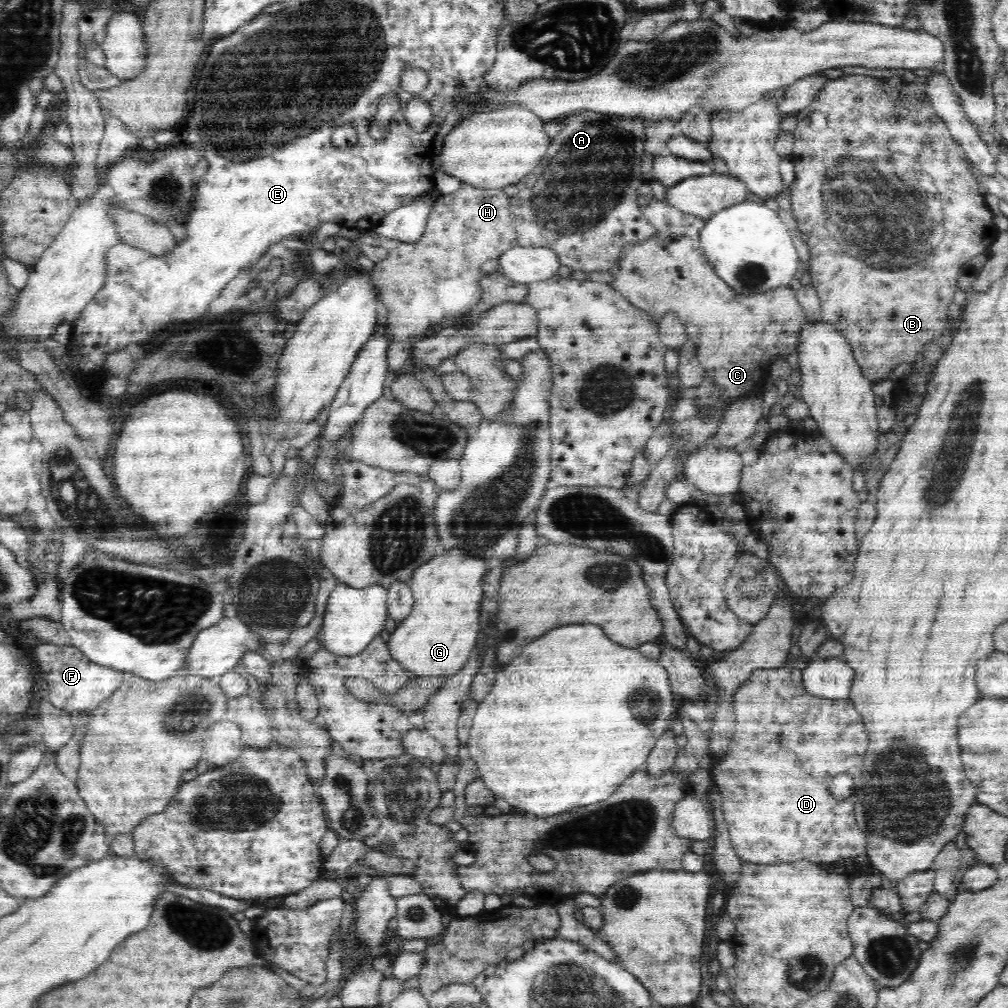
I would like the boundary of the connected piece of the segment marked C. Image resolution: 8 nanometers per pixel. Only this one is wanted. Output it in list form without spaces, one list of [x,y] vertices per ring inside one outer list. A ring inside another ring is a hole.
[[[653,198],[641,208],[643,217],[656,229],[656,234],[648,240],[638,241],[635,245],[624,245],[617,266],[610,270],[612,282],[609,285],[622,294],[632,306],[644,310],[655,322],[666,312],[673,312],[687,329],[688,339],[696,345],[699,363],[704,367],[706,376],[720,389],[720,395],[728,404],[742,396],[760,395],[766,385],[770,362],[774,356],[788,355],[795,351],[800,329],[809,320],[798,302],[795,290],[789,286],[778,287],[762,294],[736,294],[727,282],[716,274],[714,266],[708,262],[702,250],[699,234],[704,228],[705,219],[686,214],[665,200]]]

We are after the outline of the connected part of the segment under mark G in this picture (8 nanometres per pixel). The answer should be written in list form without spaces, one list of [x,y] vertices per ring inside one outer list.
[[[456,548],[443,550],[442,556],[432,558],[414,571],[408,580],[414,605],[387,641],[388,652],[404,670],[415,677],[449,677],[463,669],[477,645],[479,607],[484,597],[482,577],[487,569],[483,558],[463,554],[463,550]]]

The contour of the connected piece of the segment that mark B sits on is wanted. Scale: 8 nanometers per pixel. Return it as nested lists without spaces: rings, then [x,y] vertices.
[[[843,75],[839,78],[839,81],[829,81],[824,84],[824,86],[822,86],[822,90],[820,90],[820,92],[816,95],[816,98],[797,113],[798,124],[796,126],[796,130],[792,132],[794,135],[795,145],[793,151],[789,155],[795,168],[795,178],[790,186],[791,212],[796,218],[798,229],[805,235],[809,250],[811,251],[811,258],[807,262],[808,267],[810,268],[808,273],[811,274],[810,284],[816,289],[822,307],[821,320],[834,326],[837,331],[840,331],[840,333],[842,333],[842,335],[848,339],[848,343],[850,343],[850,346],[852,347],[852,353],[854,353],[854,358],[856,359],[862,374],[873,384],[888,378],[892,378],[892,370],[894,370],[898,364],[902,364],[902,362],[912,364],[917,359],[917,354],[922,352],[923,347],[928,342],[930,342],[932,338],[939,336],[949,336],[952,338],[952,336],[956,334],[956,330],[950,327],[951,316],[948,315],[948,308],[950,308],[950,304],[952,304],[954,294],[960,290],[958,287],[960,267],[962,267],[966,262],[972,260],[972,258],[976,258],[981,254],[988,254],[988,246],[996,240],[1000,232],[994,225],[995,215],[985,203],[984,195],[978,191],[978,179],[975,177],[975,174],[972,174],[971,170],[969,170],[970,162],[968,161],[963,148],[960,146],[960,143],[955,138],[952,138],[952,135],[950,134],[950,131],[948,131],[948,127],[946,127],[944,120],[938,118],[938,115],[936,115],[936,110],[932,109],[930,105],[920,106],[919,108],[913,110],[901,108],[901,106],[899,106],[899,102],[901,101],[899,100],[899,96],[901,93],[901,88],[905,85],[905,83],[901,82],[895,87],[890,87],[890,85],[886,83],[887,79],[888,78],[876,78],[864,75]]]

